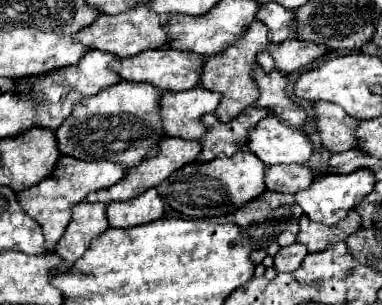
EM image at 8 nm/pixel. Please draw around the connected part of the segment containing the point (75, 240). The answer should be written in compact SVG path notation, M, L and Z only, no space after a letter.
M82 201L72 207L72 221L60 237L54 253L64 261L60 271L68 271L90 247L90 243L108 229L106 205Z

